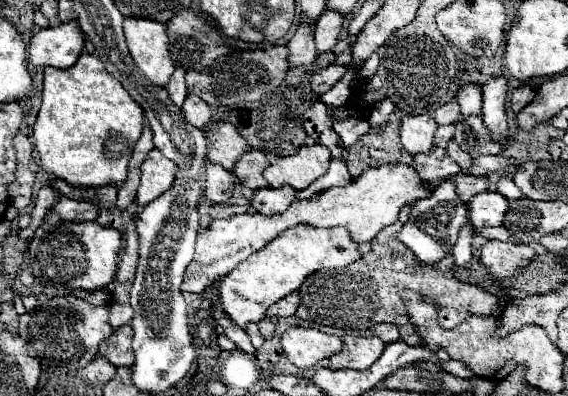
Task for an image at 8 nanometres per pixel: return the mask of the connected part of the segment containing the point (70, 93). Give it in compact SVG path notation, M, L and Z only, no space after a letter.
M82 53L70 69L44 67L42 107L34 123L34 143L44 169L74 187L124 183L132 149L142 135L144 111L92 53Z

